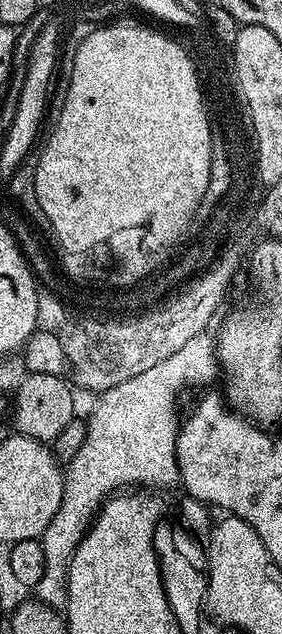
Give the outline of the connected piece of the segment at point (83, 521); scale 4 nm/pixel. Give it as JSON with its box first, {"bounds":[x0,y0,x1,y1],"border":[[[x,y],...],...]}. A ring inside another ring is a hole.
{"bounds":[36,333,220,609],"border":[[[203,333],[190,338],[177,353],[152,365],[128,381],[120,381],[112,389],[101,392],[94,403],[94,412],[86,419],[86,436],[80,453],[65,464],[64,497],[52,525],[44,529],[44,577],[40,577],[36,595],[55,609],[66,605],[66,574],[72,557],[94,522],[95,515],[107,499],[119,489],[158,489],[179,482],[176,443],[180,426],[178,394],[185,387],[198,387],[220,371],[216,339]]]}

